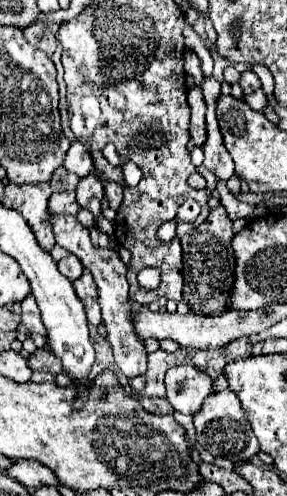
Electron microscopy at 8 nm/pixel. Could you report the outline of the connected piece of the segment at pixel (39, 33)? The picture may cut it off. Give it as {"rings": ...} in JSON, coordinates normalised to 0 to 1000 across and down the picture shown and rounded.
{"rings":[[[122,44],[87,56],[87,81],[108,93],[150,101],[164,113],[185,113],[199,97],[199,81],[192,81],[199,60],[206,60],[206,48],[192,44]]]}

